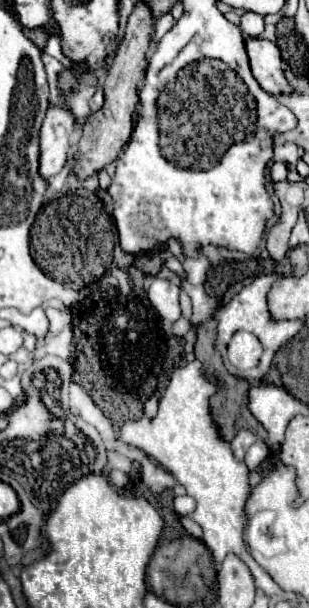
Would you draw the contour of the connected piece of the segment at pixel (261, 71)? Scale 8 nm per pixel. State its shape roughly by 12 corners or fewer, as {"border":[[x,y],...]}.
{"border":[[247,37],[253,77],[267,93],[289,93],[279,47]]}

